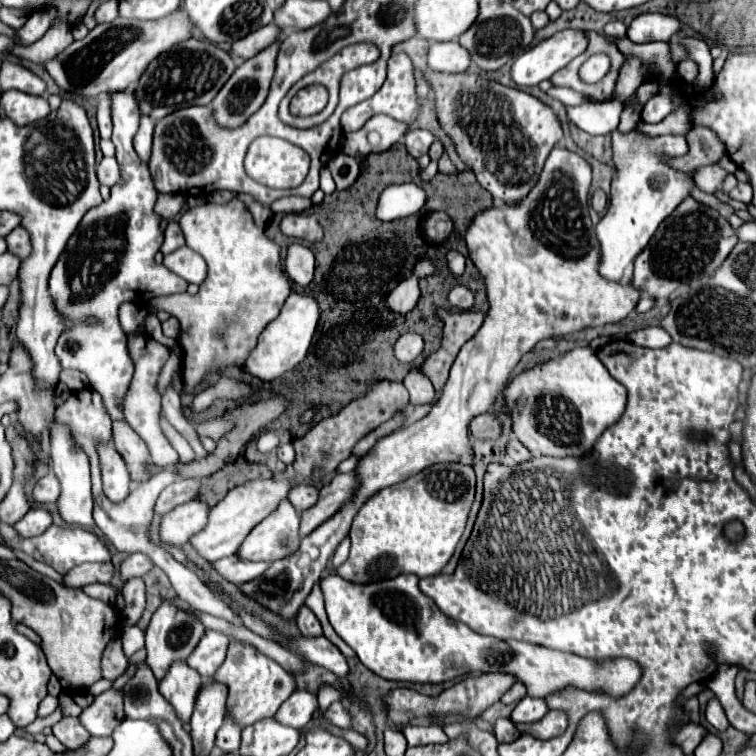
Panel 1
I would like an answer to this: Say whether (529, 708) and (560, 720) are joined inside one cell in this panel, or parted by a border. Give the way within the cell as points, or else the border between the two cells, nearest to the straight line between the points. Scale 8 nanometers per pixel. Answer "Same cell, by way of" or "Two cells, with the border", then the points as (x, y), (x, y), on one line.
Two cells, with the border (515, 724), (533, 723), (534, 721), (540, 720), (542, 717), (544, 717), (544, 715), (546, 715), (546, 713), (548, 713), (549, 710)

